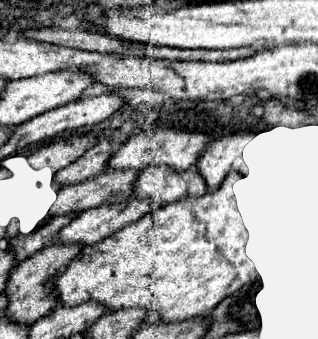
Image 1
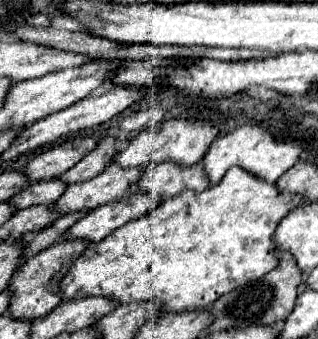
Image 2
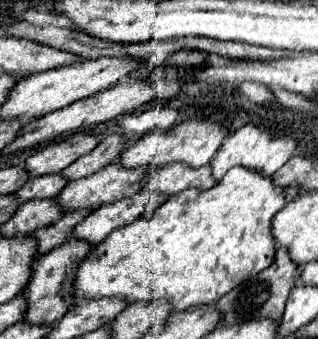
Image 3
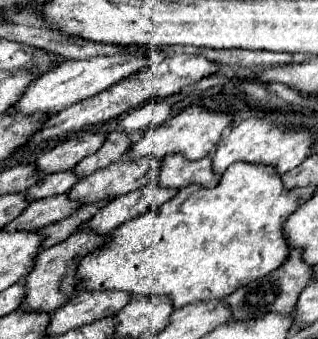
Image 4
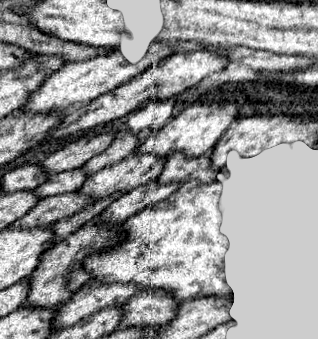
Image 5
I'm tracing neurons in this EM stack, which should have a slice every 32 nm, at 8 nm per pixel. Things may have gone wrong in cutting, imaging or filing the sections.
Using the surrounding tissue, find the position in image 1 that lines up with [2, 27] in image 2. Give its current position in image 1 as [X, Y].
[2, 26]

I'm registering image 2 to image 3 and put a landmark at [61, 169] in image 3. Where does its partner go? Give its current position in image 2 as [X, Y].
[67, 169]

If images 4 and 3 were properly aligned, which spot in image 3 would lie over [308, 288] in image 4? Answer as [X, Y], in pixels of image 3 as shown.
[299, 287]

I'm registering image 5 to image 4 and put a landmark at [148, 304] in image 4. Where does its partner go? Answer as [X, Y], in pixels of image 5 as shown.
[147, 298]

